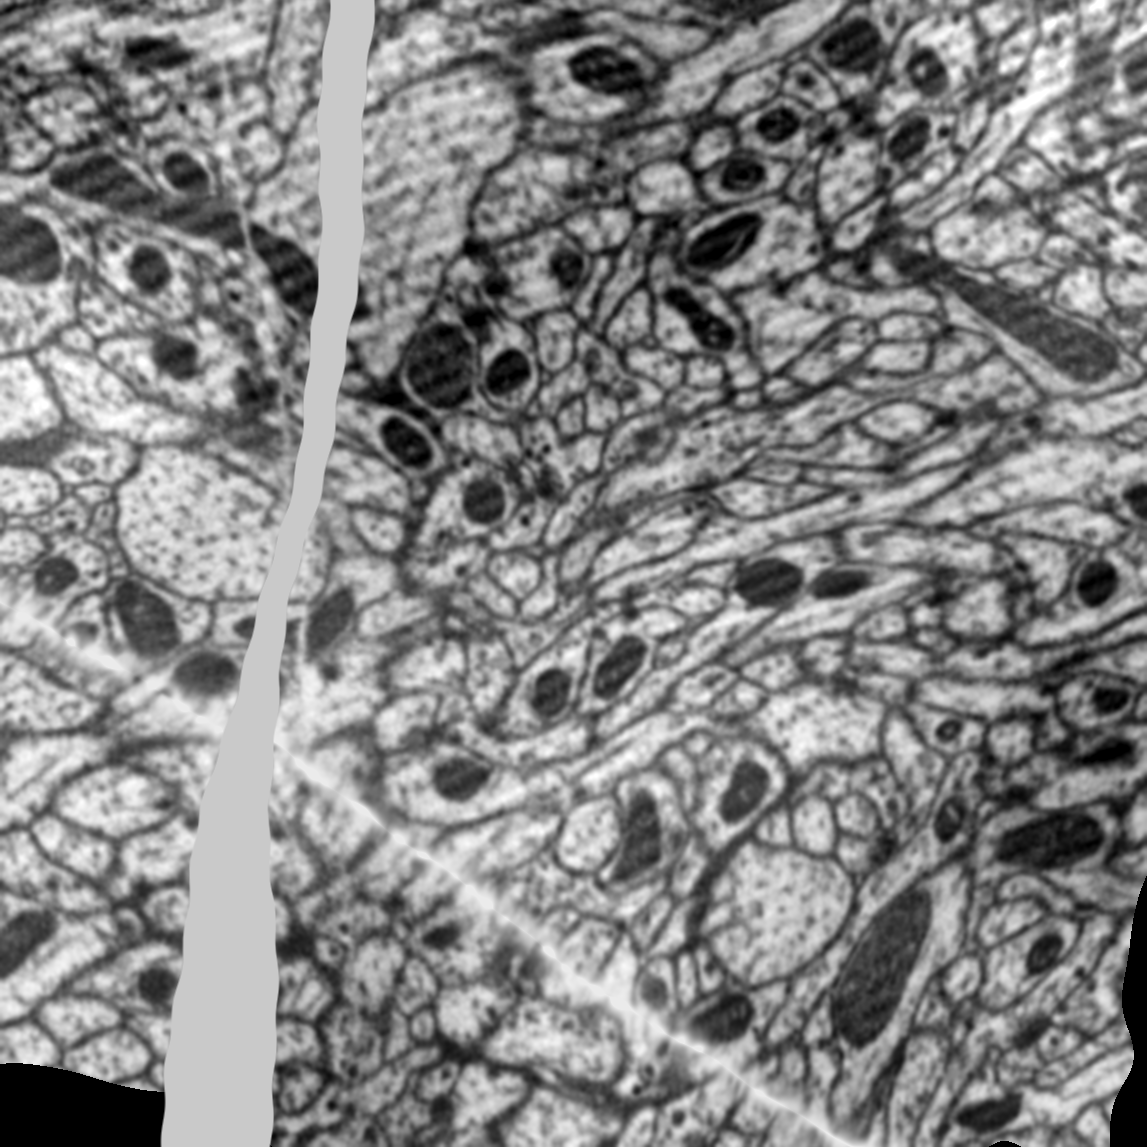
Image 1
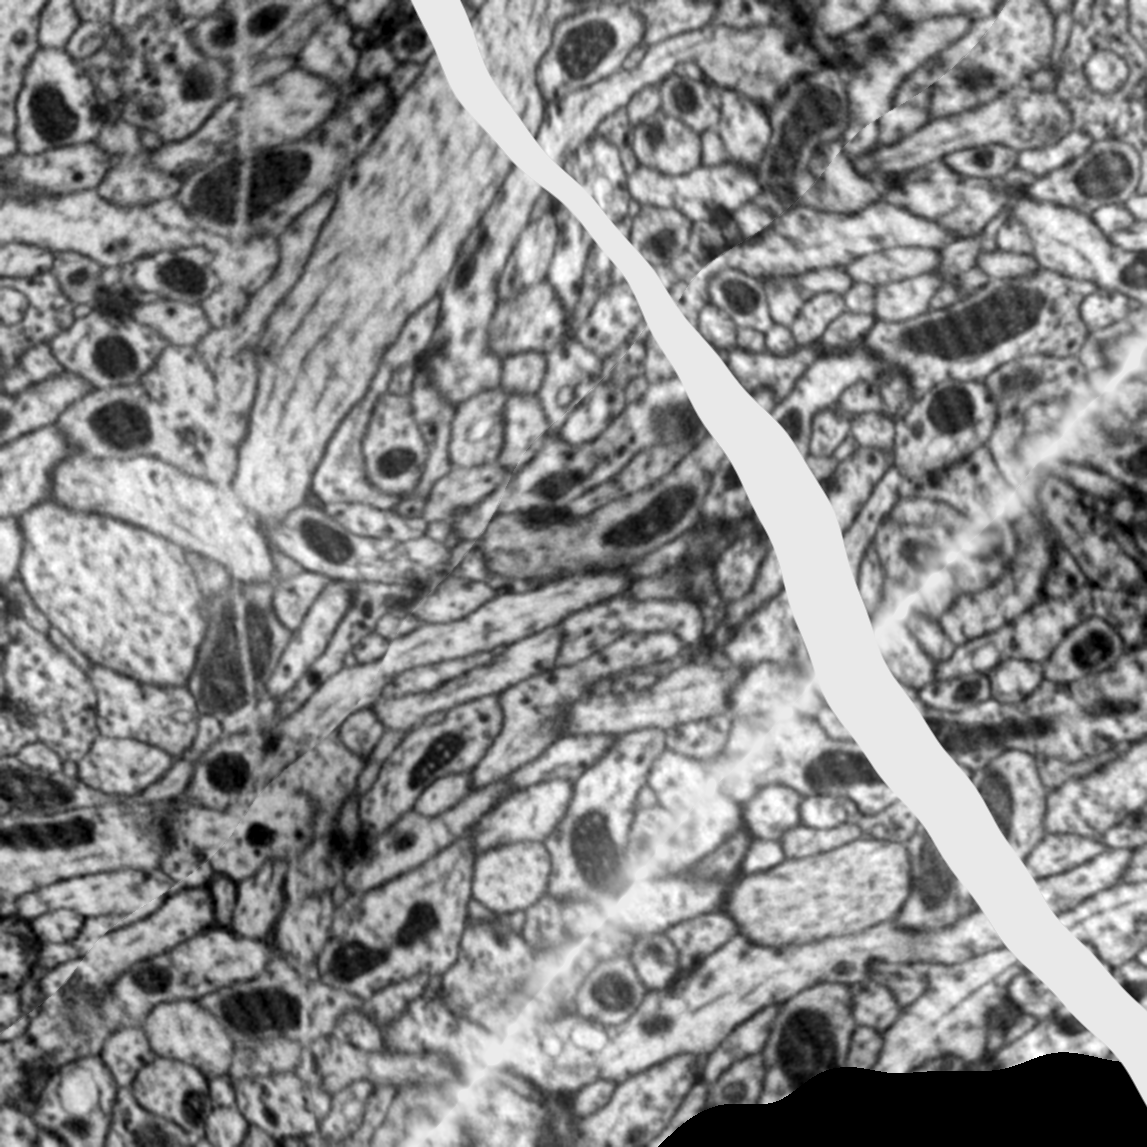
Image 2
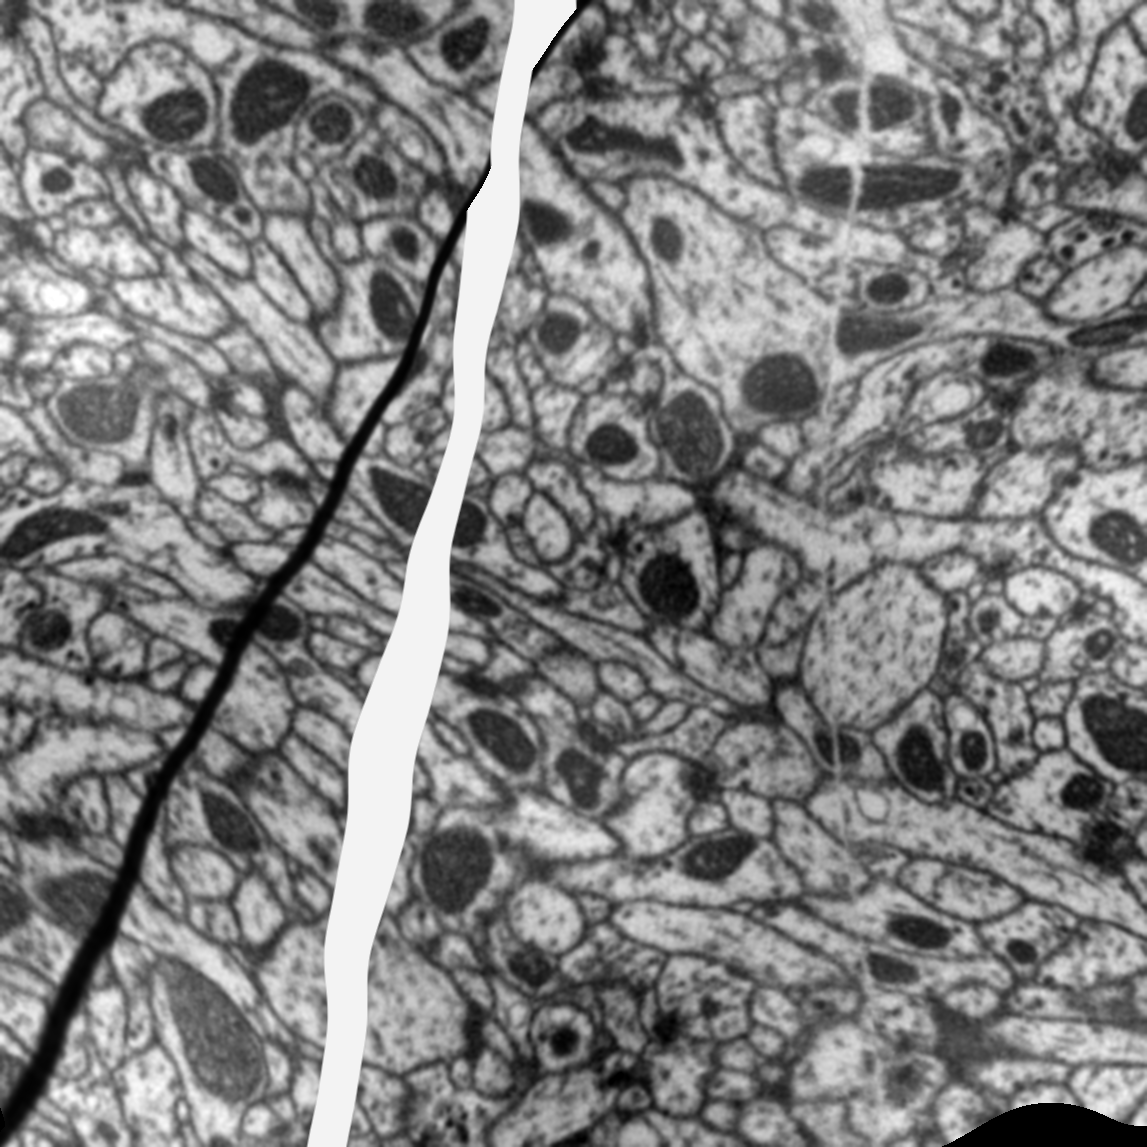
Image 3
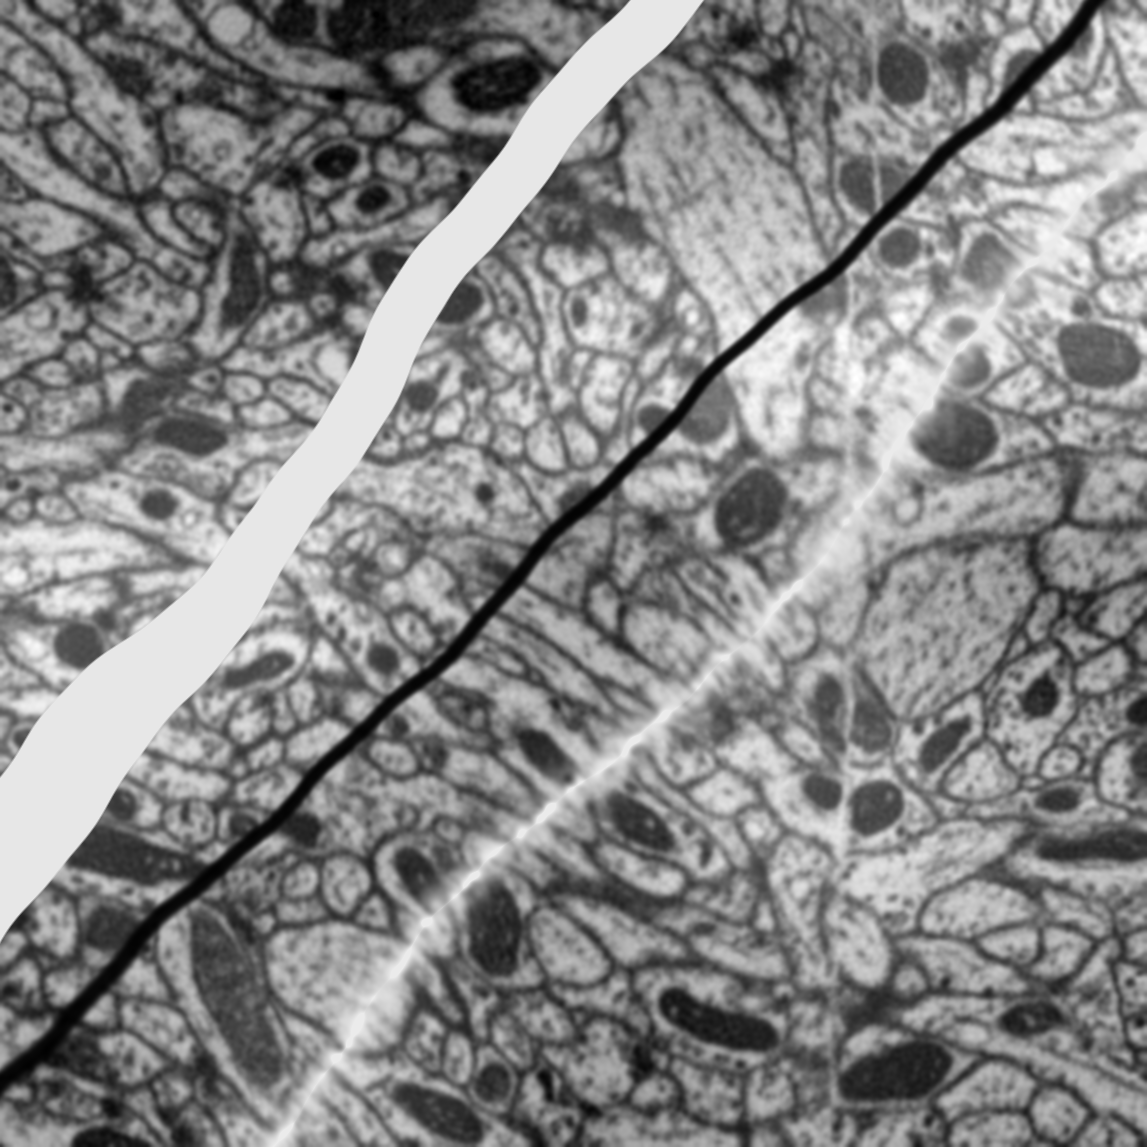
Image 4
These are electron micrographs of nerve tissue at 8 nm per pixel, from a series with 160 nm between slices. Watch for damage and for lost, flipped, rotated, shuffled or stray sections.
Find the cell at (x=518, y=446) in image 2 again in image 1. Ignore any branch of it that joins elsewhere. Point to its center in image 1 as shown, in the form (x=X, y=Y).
(x=572, y=422)

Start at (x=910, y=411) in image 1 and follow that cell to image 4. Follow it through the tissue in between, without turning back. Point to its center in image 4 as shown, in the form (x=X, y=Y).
(x=261, y=479)

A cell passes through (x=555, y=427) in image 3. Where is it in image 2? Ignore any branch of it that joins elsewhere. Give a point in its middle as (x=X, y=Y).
(x=479, y=433)

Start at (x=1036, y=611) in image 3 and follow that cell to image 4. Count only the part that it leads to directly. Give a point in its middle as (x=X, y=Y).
(x=1119, y=613)

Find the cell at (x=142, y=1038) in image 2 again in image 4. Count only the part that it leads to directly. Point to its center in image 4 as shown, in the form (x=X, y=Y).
(x=1057, y=1115)

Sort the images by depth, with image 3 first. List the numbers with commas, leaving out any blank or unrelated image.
3, 1, 4, 2

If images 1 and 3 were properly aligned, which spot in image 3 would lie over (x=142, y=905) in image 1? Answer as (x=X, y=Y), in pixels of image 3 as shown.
(x=994, y=976)

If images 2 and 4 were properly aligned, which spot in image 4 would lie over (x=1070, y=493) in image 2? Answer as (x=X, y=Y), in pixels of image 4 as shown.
(x=40, y=608)

